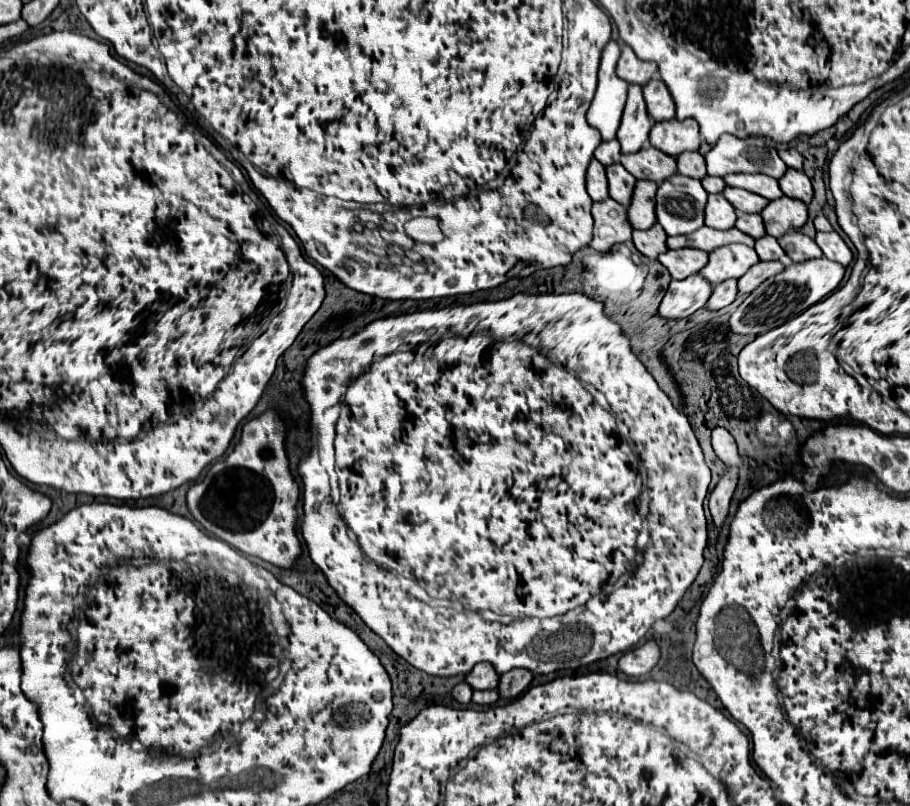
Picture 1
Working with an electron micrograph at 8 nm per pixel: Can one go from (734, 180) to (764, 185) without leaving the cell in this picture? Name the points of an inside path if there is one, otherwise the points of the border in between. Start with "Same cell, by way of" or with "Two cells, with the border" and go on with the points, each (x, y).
Same cell, by way of (749, 184)

